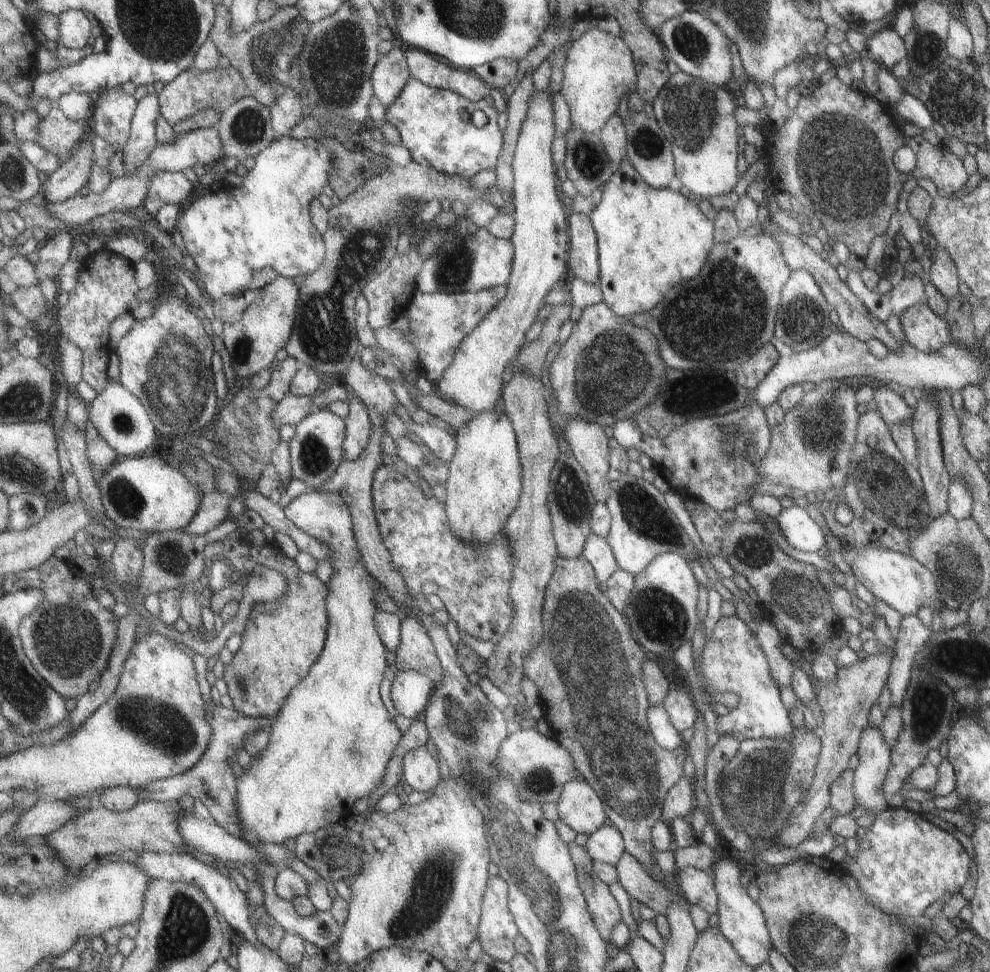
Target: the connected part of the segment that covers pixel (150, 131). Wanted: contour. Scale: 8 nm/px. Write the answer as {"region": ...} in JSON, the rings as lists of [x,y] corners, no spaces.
{"region":[[[148,94],[138,105],[132,123],[132,140],[124,148],[124,164],[128,175],[142,168],[152,152],[160,144],[158,120],[162,116],[162,104],[158,94]]]}

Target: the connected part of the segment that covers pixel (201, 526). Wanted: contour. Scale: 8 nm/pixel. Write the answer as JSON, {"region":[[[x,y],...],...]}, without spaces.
{"region":[[[221,489],[209,492],[199,516],[184,532],[202,536],[224,524],[230,518],[230,500],[231,496]]]}

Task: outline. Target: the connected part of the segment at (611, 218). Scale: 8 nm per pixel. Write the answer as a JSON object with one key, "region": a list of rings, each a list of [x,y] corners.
{"region":[[[627,160],[619,163],[616,172],[602,186],[602,199],[588,216],[597,236],[599,286],[603,301],[622,318],[652,310],[674,284],[696,276],[704,268],[715,243],[713,220],[700,211],[698,202],[669,187],[652,188]]]}

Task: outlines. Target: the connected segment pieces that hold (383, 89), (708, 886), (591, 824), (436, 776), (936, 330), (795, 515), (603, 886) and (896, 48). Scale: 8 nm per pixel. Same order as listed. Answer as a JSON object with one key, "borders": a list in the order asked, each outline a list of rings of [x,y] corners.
{"borders":[[[[401,42],[384,54],[373,73],[376,98],[390,108],[400,98],[412,77],[407,50]]],[[[686,866],[679,869],[676,880],[681,894],[690,905],[696,904],[710,915],[717,912],[718,897],[708,871]]],[[[574,778],[564,784],[557,804],[559,819],[577,834],[591,835],[606,820],[603,802],[583,778]]],[[[421,746],[407,755],[404,774],[404,781],[420,792],[433,792],[443,782],[440,762],[428,752],[427,746]]],[[[927,303],[913,304],[900,318],[904,341],[922,352],[938,352],[951,341],[945,317],[936,314]]],[[[795,503],[783,509],[775,519],[792,548],[804,552],[824,553],[826,545],[823,530],[805,508]]],[[[570,842],[567,847],[575,864],[578,886],[584,893],[594,926],[600,932],[600,936],[609,943],[612,930],[621,920],[618,902],[608,885],[595,875],[593,860],[585,847],[575,842]]],[[[890,27],[878,30],[869,39],[868,49],[874,62],[880,67],[891,69],[901,60],[906,59],[907,50],[903,38]]]]}

